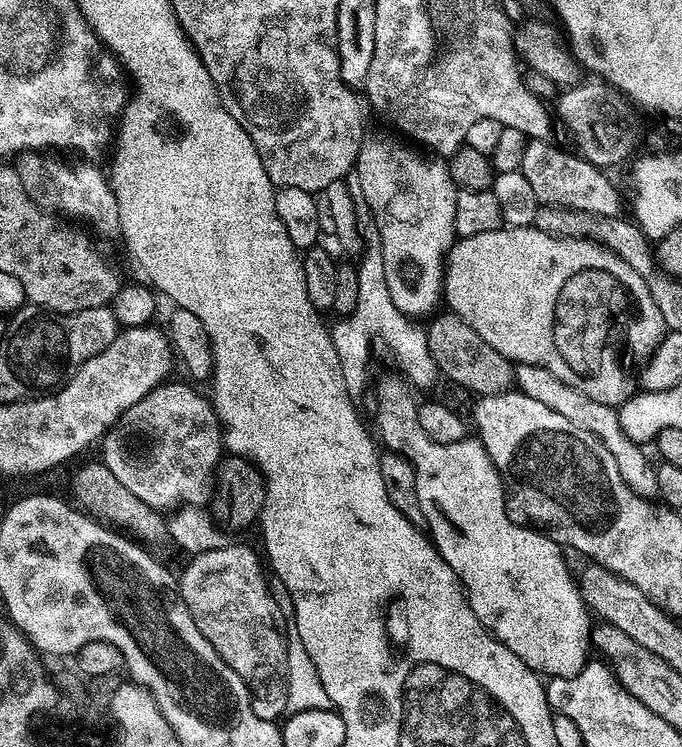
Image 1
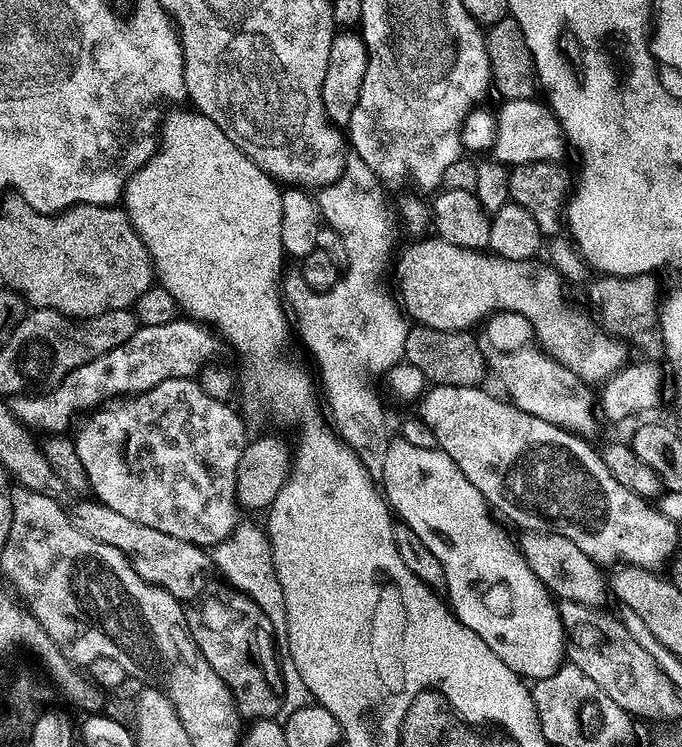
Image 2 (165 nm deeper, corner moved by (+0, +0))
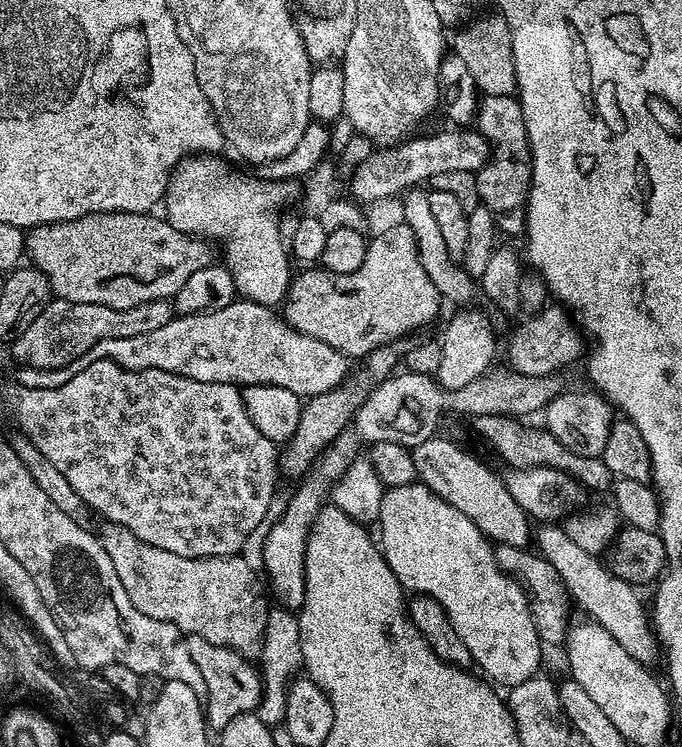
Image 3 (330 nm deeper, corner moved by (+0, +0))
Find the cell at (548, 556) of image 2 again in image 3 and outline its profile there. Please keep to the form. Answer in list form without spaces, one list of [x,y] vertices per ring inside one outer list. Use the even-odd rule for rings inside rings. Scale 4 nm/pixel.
[[[440,439],[427,440],[411,449],[419,483],[425,484],[436,497],[454,506],[454,510],[466,514],[466,518],[470,518],[493,545],[527,549],[534,536],[533,529],[528,529],[530,518],[525,515],[522,506],[510,498],[510,490],[503,479],[499,475],[496,477],[478,457],[471,456],[450,440]]]

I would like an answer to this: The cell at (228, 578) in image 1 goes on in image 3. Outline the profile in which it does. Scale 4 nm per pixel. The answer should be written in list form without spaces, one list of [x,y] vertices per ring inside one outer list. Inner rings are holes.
[[[188,636],[190,658],[194,658],[194,666],[198,666],[202,674],[202,682],[206,682],[206,690],[202,697],[204,718],[212,730],[221,730],[238,714],[255,713],[261,697],[261,673],[251,668],[245,657],[239,656],[233,648],[214,646],[201,636]]]

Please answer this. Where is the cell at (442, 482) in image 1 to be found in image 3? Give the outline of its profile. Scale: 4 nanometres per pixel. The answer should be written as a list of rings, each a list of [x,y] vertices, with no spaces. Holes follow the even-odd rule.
[[[413,482],[387,489],[383,493],[378,528],[378,547],[401,588],[412,594],[429,596],[441,604],[454,634],[458,634],[466,650],[470,650],[473,665],[477,669],[480,667],[479,671],[493,685],[505,684],[505,689],[511,690],[541,671],[542,641],[532,622],[525,590],[511,575],[499,568],[493,547],[480,533],[478,526],[466,518],[466,514],[454,510],[454,506],[436,497],[425,484]]]

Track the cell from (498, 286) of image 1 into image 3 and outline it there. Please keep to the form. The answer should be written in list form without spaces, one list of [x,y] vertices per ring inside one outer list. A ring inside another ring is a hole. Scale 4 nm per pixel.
[[[406,223],[368,240],[366,258],[354,274],[334,275],[319,266],[297,271],[282,301],[283,319],[302,334],[326,342],[349,358],[363,358],[375,348],[424,328],[442,305],[435,286],[418,260],[415,236]]]

